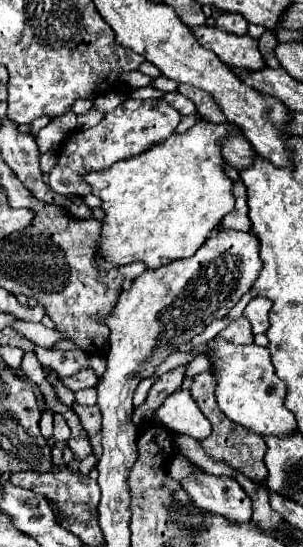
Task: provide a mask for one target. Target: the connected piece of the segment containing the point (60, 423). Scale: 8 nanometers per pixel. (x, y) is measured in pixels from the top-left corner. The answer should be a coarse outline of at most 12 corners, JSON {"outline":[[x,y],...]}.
{"outline":[[54,414],[54,441],[66,441],[71,430],[61,414]]}

